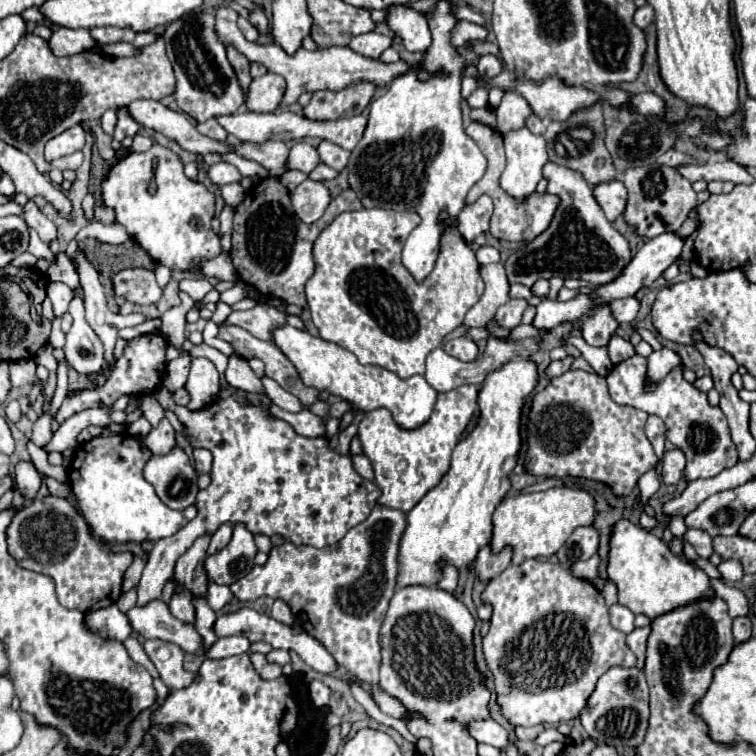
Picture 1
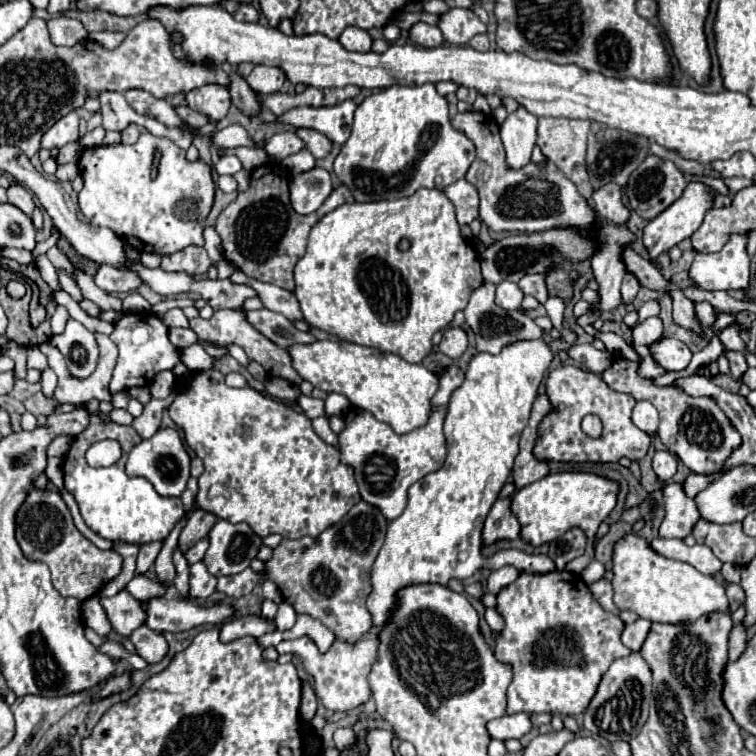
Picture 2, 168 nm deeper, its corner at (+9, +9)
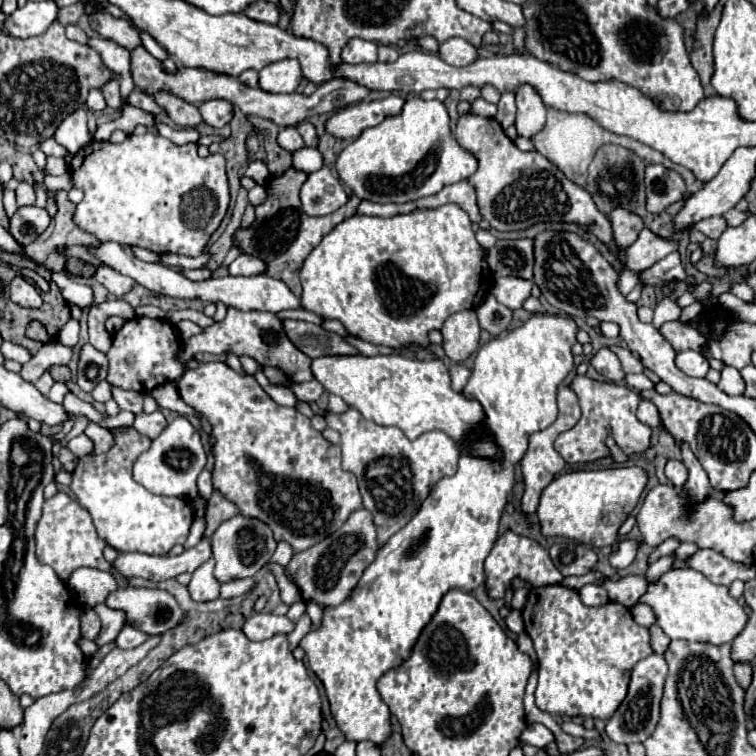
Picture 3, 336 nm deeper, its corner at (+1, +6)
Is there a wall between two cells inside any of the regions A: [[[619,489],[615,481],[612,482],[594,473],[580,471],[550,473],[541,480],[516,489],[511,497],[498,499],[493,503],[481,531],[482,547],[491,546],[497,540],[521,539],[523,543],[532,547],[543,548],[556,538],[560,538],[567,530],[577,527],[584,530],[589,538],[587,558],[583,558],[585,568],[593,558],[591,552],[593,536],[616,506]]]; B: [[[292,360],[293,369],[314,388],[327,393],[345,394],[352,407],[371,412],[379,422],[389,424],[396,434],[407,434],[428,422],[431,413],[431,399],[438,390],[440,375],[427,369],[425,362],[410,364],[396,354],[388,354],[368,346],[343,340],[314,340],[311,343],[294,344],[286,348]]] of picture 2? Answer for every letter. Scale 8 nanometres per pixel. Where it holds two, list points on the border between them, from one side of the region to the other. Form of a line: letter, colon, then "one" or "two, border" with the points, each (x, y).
A: two, border (510, 497), (509, 508), (520, 526), (520, 538)
B: one

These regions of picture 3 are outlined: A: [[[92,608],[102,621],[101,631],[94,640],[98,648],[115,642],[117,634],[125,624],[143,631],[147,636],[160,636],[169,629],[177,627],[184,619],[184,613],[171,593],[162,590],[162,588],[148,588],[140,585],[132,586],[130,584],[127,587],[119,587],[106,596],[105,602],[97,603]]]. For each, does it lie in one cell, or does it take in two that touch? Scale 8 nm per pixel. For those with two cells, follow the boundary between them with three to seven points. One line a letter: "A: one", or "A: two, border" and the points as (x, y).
A: two, border (104, 604), (120, 610), (124, 614), (124, 621), (126, 623)

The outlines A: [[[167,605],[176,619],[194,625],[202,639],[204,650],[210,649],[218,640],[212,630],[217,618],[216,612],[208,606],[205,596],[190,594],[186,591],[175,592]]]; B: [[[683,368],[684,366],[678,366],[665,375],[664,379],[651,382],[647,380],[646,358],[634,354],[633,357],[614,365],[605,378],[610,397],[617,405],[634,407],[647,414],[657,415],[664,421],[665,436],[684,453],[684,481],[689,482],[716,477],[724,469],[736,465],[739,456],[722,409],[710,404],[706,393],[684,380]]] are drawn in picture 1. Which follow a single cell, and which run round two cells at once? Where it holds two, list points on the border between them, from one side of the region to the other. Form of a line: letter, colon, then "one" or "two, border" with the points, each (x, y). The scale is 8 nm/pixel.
A: two, border (190, 594), (189, 597), (194, 612), (193, 623)
B: one

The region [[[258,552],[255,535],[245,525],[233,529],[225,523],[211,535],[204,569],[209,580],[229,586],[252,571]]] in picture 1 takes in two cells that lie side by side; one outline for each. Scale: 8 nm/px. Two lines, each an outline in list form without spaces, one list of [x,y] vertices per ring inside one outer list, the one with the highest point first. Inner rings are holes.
[[[225,523],[223,526],[215,531],[211,535],[211,543],[209,543],[209,547],[207,549],[207,556],[215,555],[218,551],[224,549],[230,539],[232,538],[233,534],[233,526],[230,523]]]
[[[240,525],[233,529],[232,538],[224,549],[207,556],[204,569],[209,580],[218,585],[229,586],[252,571],[258,552],[255,535],[245,525]]]

